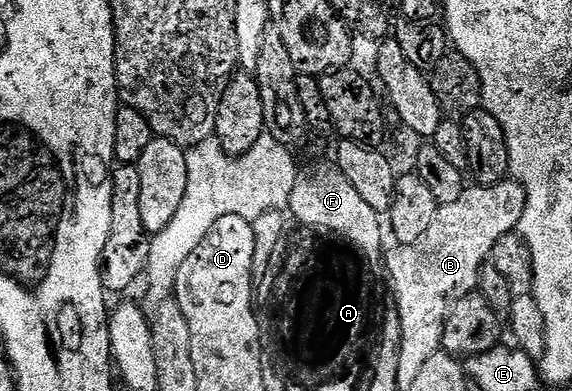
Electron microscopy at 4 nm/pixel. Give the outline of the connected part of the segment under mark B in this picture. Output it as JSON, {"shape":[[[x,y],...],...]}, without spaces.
{"shape":[[[505,180],[497,186],[479,184],[465,189],[464,195],[454,204],[441,206],[430,232],[413,246],[400,246],[390,254],[387,253],[387,275],[392,291],[392,300],[398,306],[396,317],[400,326],[408,330],[428,330],[428,332],[445,332],[446,320],[457,302],[479,287],[480,271],[491,259],[494,248],[506,235],[519,227],[524,212],[526,191],[519,182]]]}

